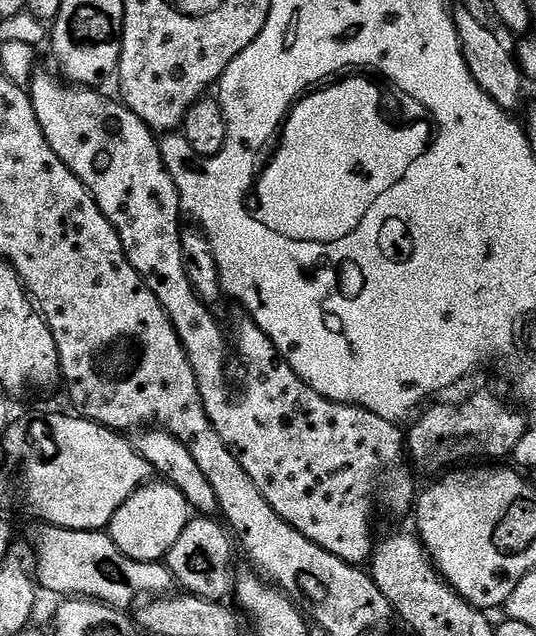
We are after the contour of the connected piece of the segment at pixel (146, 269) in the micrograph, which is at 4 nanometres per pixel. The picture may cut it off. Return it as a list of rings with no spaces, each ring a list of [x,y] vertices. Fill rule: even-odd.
[[[36,72],[32,76],[29,86],[33,111],[37,111],[41,131],[45,131],[45,139],[49,143],[49,147],[53,147],[53,151],[59,156],[61,163],[65,163],[65,167],[69,167],[69,171],[73,171],[73,175],[77,175],[77,179],[81,179],[81,183],[93,195],[101,215],[105,215],[105,219],[109,219],[109,223],[113,223],[129,263],[133,263],[137,275],[141,275],[141,279],[147,284],[149,291],[153,291],[153,295],[157,295],[161,307],[165,307],[165,311],[185,347],[187,358],[193,367],[193,375],[197,375],[197,387],[201,391],[201,403],[205,407],[205,415],[209,415],[209,423],[213,423],[217,435],[221,435],[221,439],[225,439],[225,443],[229,447],[229,451],[233,451],[237,463],[241,463],[241,467],[245,467],[245,475],[249,475],[249,479],[253,479],[253,483],[257,487],[257,491],[261,491],[265,503],[269,503],[269,507],[273,507],[273,511],[277,511],[277,515],[281,515],[281,519],[285,519],[285,523],[289,523],[297,531],[301,531],[301,535],[305,535],[305,539],[317,543],[317,547],[325,547],[325,551],[329,551],[329,555],[337,555],[337,559],[350,565],[366,566],[370,562],[377,544],[375,504],[383,497],[385,508],[392,509],[395,513],[407,514],[412,512],[413,506],[416,504],[417,488],[415,489],[414,477],[416,474],[409,464],[404,430],[394,421],[381,419],[381,415],[373,415],[373,411],[362,409],[356,405],[343,405],[339,401],[330,401],[328,397],[322,397],[317,391],[313,391],[313,387],[306,385],[293,371],[293,367],[289,367],[289,363],[280,355],[275,344],[265,335],[265,331],[261,331],[261,327],[257,327],[255,322],[250,319],[243,319],[239,325],[239,361],[243,364],[243,390],[239,394],[231,393],[231,381],[227,378],[227,337],[223,334],[218,319],[207,310],[210,309],[208,302],[203,301],[195,294],[185,275],[185,263],[181,259],[183,229],[181,224],[179,225],[179,217],[181,218],[179,192],[163,162],[156,134],[151,132],[151,128],[145,122],[137,119],[137,115],[133,115],[133,111],[129,111],[122,100],[116,99],[114,96],[112,96],[113,98],[106,97],[105,94],[98,93],[100,90],[95,87],[76,87],[64,80],[62,76],[52,73]]]

